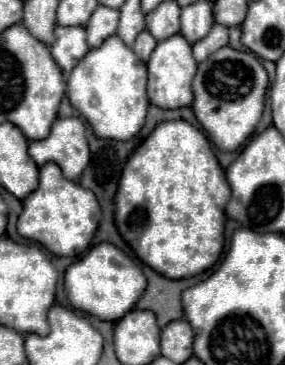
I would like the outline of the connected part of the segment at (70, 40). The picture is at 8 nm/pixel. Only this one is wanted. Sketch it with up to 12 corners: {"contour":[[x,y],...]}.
{"contour":[[57,26],[51,56],[69,74],[87,54],[85,28]]}

